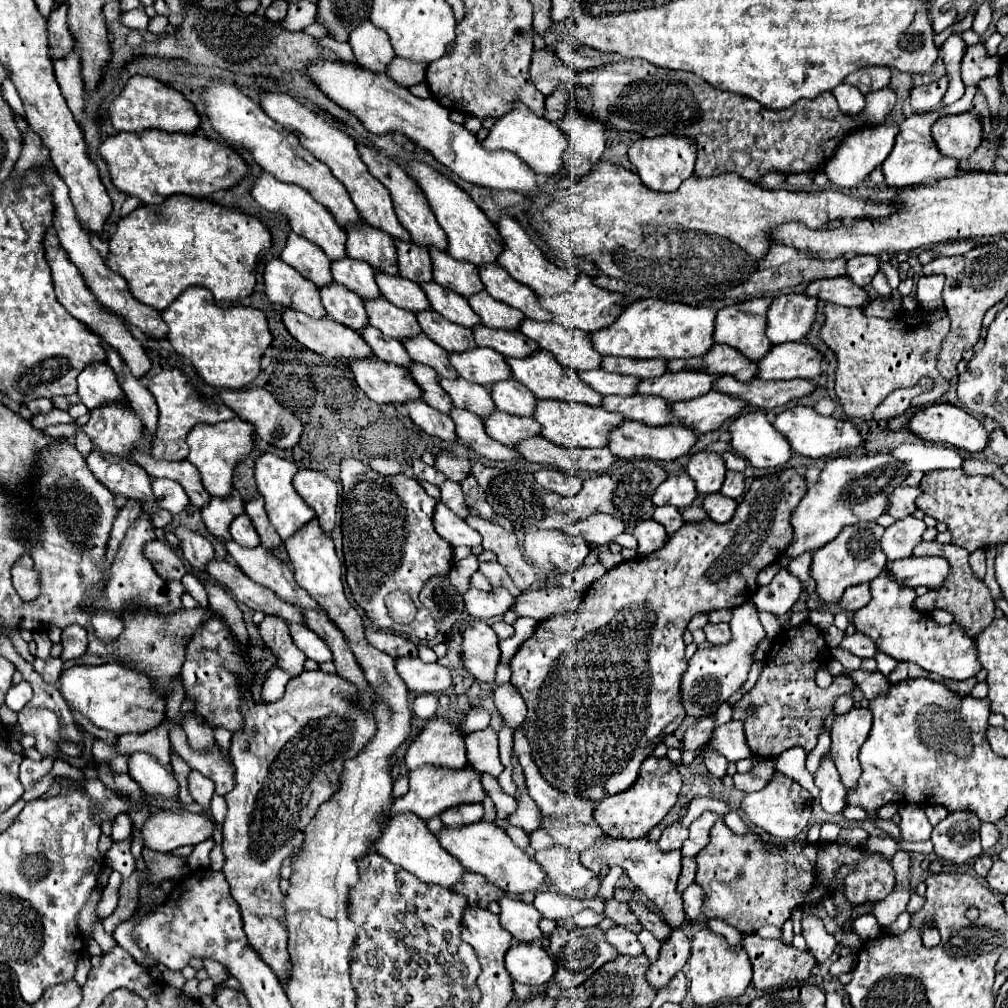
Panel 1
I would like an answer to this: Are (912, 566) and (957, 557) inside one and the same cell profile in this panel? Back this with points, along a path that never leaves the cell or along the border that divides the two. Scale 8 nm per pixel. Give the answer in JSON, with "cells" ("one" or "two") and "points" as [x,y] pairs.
{"cells":"two","points":[[913,556],[936,556],[948,560],[948,563],[952,566],[951,576],[947,580],[945,587],[938,590]]}

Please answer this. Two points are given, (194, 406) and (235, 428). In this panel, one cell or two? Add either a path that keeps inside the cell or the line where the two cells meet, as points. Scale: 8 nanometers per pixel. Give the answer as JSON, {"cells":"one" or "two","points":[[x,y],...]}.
{"cells":"two","points":[[187,459],[189,447],[186,439],[194,425],[198,423],[221,423],[229,421],[235,416]]}

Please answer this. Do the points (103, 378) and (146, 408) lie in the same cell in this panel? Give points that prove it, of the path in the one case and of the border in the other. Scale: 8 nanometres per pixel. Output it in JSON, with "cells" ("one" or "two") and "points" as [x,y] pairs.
{"cells":"two","points":[[105,361],[109,365],[109,368],[112,368],[113,372],[116,374],[118,383],[120,384],[122,391],[124,392],[125,401]]}

